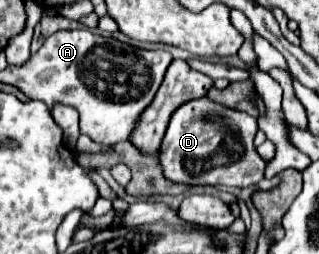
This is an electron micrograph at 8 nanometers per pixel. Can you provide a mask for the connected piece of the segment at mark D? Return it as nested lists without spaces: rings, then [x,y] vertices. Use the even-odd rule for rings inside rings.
[[[207,98],[185,102],[171,116],[169,128],[161,142],[161,164],[165,178],[183,184],[211,186],[251,186],[265,178],[267,162],[257,154],[254,137],[257,119],[229,110]]]

